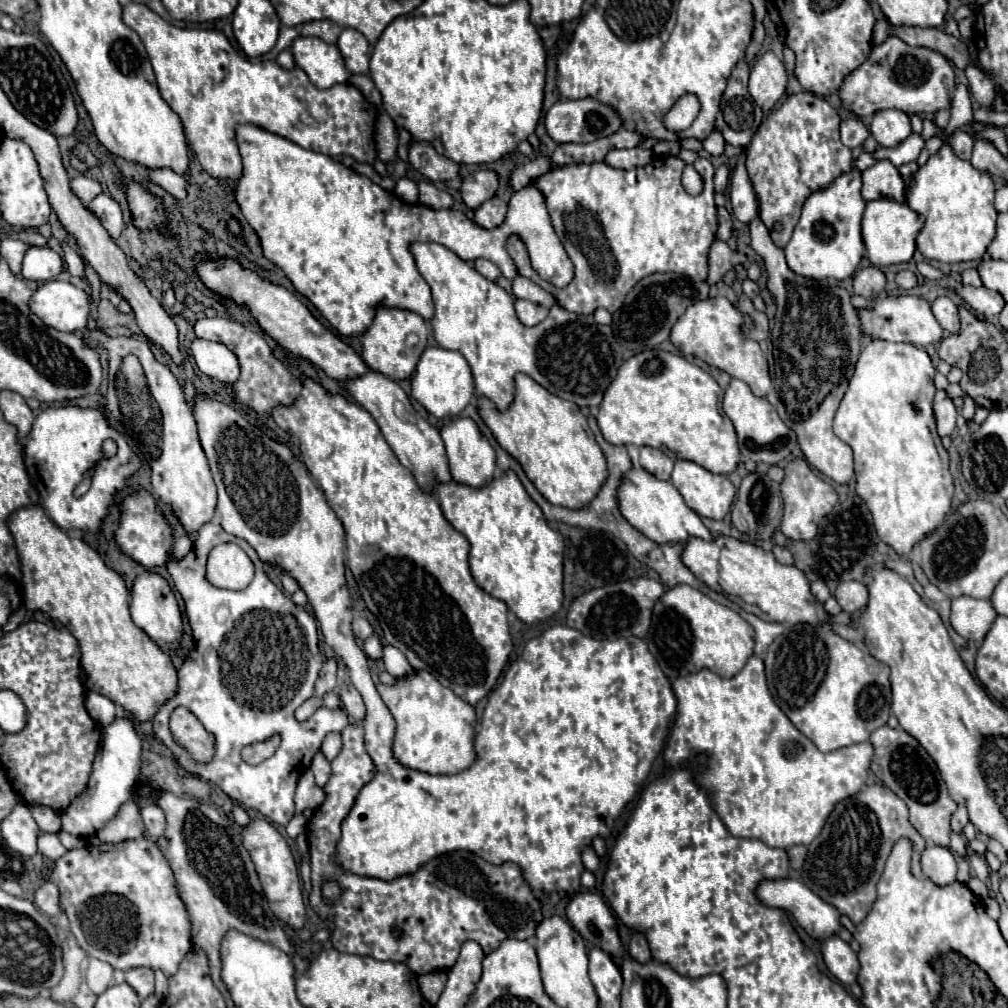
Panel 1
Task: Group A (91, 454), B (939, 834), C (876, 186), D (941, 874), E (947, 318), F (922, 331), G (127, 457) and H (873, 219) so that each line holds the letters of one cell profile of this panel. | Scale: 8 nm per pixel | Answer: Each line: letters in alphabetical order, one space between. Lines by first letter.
A G
B
C
D
E
F
H

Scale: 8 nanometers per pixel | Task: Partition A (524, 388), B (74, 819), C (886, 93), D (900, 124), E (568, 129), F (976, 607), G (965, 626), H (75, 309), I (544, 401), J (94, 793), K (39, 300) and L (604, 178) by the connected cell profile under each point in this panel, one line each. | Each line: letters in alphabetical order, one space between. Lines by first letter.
A I
B J
C
D
E
F G
H K
L

